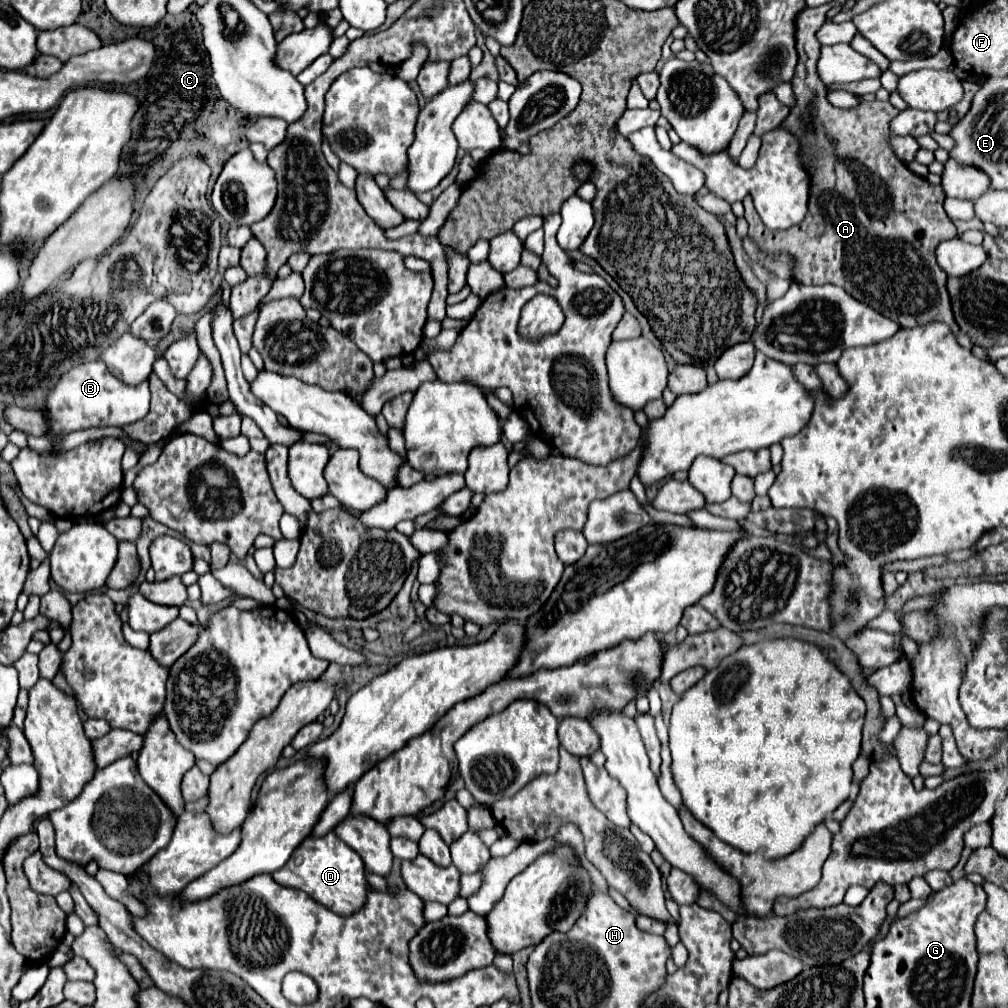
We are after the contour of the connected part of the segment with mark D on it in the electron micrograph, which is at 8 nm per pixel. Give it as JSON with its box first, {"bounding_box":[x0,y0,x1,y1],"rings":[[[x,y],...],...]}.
{"bounding_box":[272,832,368,916],"rings":[[[328,832],[326,836],[308,836],[290,856],[290,860],[276,872],[272,872],[272,878],[284,886],[306,892],[312,900],[320,902],[328,910],[348,916],[364,906],[368,882],[364,878],[364,864],[360,856],[348,848],[334,832]]]}

